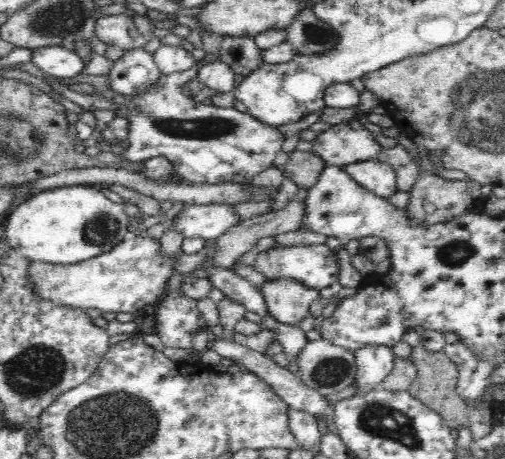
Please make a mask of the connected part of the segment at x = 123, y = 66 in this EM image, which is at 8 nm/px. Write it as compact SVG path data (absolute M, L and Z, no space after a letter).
M127 49L124 55L114 61L109 73L110 87L116 95L137 95L157 83L162 71L155 63L154 54L143 49Z

